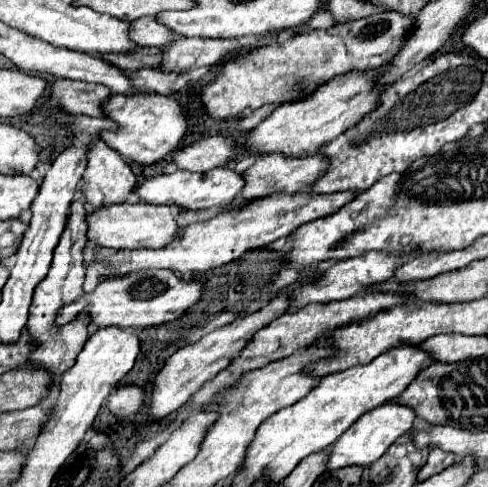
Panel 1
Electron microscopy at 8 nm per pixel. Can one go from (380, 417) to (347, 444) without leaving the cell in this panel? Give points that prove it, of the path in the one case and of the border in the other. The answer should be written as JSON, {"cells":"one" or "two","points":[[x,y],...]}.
{"cells":"one","points":[[352,440]]}

